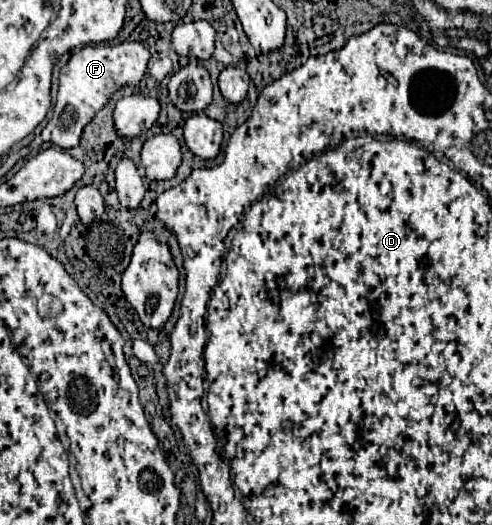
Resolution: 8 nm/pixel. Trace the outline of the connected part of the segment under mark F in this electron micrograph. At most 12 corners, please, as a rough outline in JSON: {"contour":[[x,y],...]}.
{"contour":[[140,42],[84,46],[60,68],[54,116],[36,138],[78,146],[122,86],[140,84]]}

